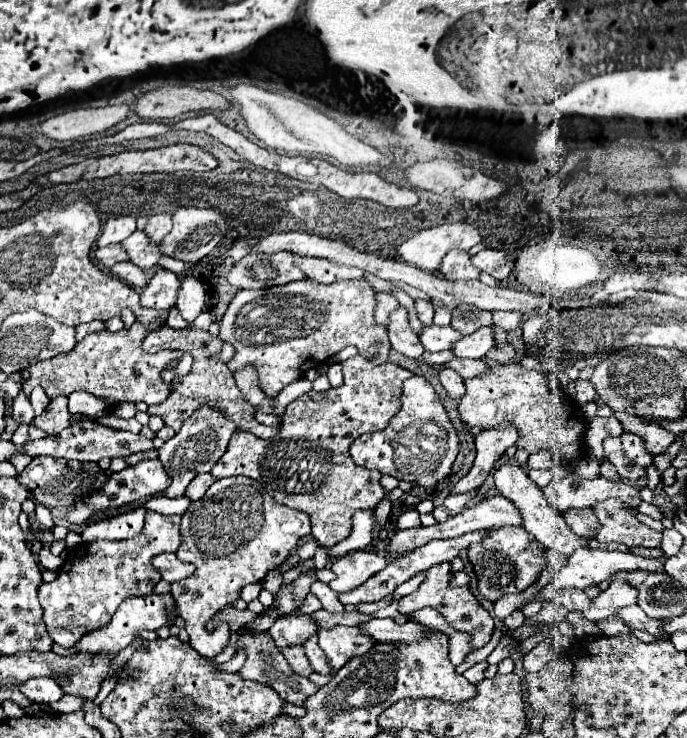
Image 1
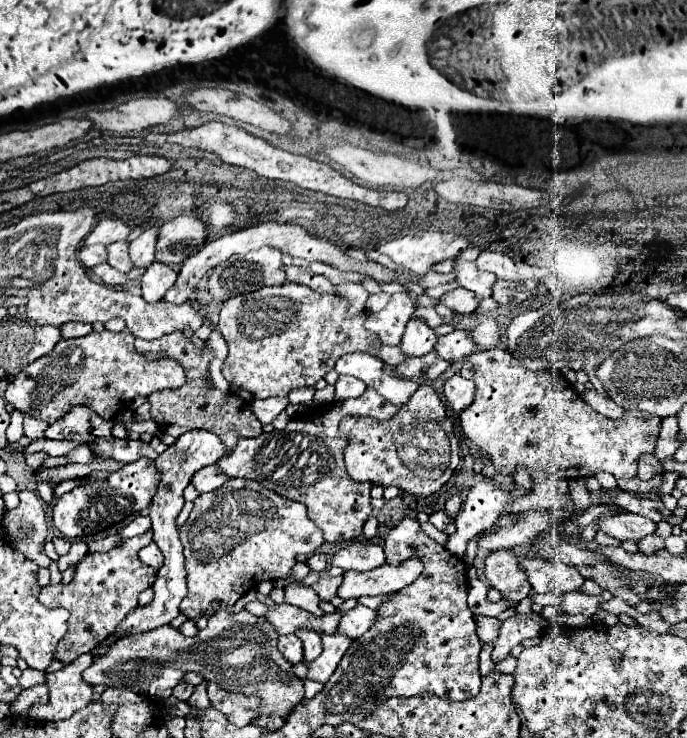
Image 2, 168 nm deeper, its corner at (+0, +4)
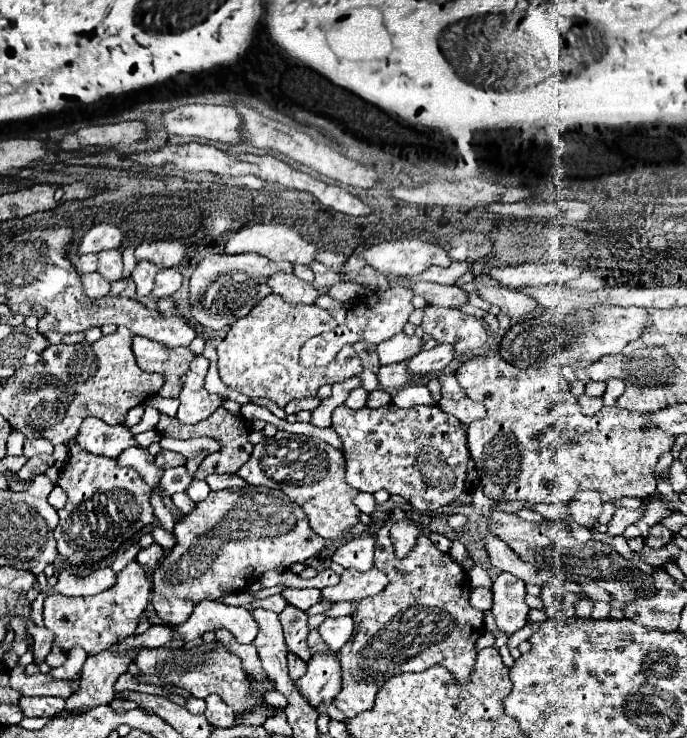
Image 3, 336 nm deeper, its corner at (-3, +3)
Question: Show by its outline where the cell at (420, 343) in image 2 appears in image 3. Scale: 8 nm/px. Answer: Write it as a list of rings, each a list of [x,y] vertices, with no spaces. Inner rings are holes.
[[[398,333],[394,335],[394,339],[388,339],[378,345],[378,355],[382,365],[410,361],[410,357],[414,357],[420,351],[422,351],[422,339],[406,333]]]

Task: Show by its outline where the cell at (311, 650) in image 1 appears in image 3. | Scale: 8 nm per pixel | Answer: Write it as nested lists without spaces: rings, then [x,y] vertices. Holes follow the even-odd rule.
[[[286,605],[286,609],[278,617],[280,617],[280,623],[284,627],[284,639],[286,639],[288,649],[294,651],[300,659],[308,661],[312,657],[310,647],[306,647],[306,643],[308,643],[306,639],[310,633],[308,615],[304,611],[300,611],[298,607]]]

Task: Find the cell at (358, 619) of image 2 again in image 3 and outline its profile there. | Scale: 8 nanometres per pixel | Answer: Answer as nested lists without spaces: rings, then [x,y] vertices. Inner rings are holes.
[[[336,617],[336,619],[326,619],[320,625],[320,635],[328,643],[330,651],[340,651],[344,643],[350,639],[354,633],[354,619],[352,617]]]

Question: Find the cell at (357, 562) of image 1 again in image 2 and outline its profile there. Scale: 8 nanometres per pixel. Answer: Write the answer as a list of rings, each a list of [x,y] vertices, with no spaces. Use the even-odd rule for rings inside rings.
[[[353,542],[347,548],[341,548],[333,556],[333,566],[341,566],[343,570],[373,570],[377,566],[385,564],[383,548],[377,544],[361,544]]]

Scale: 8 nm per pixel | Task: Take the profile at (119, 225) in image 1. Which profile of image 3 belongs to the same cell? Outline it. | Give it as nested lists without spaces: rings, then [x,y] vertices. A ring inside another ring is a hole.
[[[110,223],[94,225],[78,245],[78,253],[100,253],[104,249],[118,249],[122,245],[122,231]]]

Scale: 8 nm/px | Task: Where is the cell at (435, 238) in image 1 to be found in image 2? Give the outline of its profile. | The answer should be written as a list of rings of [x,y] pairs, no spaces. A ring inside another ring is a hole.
[[[419,232],[385,242],[377,246],[377,252],[389,256],[397,266],[405,270],[425,274],[437,262],[457,258],[467,246],[469,240],[453,232]]]

